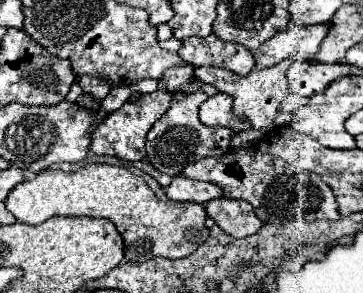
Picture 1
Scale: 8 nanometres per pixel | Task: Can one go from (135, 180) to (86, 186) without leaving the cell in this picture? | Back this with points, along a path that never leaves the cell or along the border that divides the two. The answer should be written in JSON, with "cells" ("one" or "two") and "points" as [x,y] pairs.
{"cells":"one","points":[[109,182]]}

